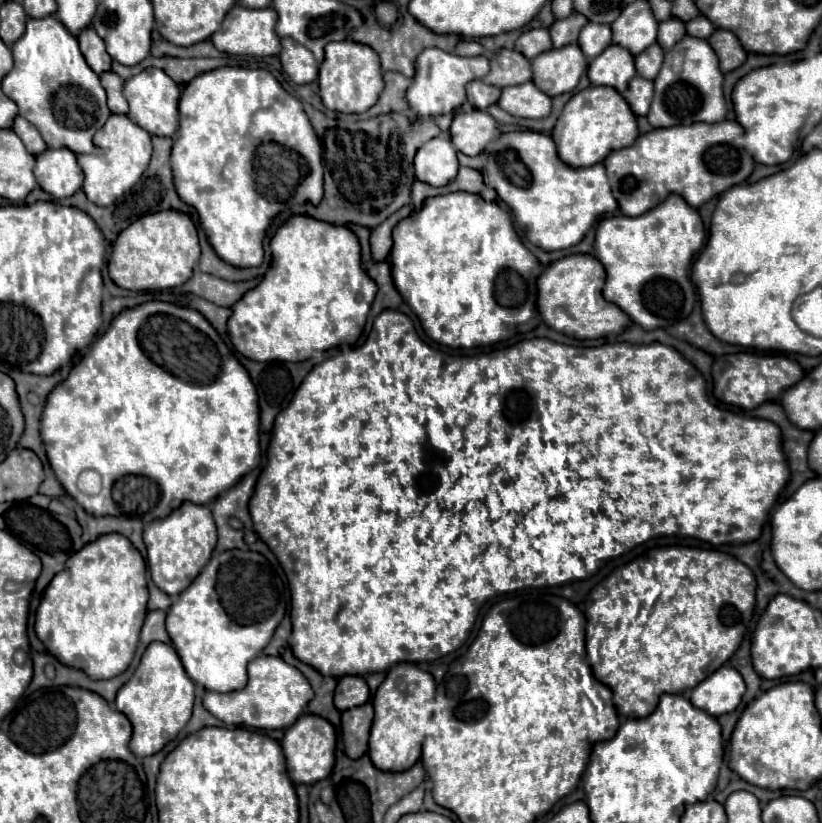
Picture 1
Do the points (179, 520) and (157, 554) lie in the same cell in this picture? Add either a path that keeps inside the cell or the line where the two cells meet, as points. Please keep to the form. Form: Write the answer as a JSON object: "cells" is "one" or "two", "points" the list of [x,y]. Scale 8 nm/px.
{"cells":"one","points":[[155,553]]}

